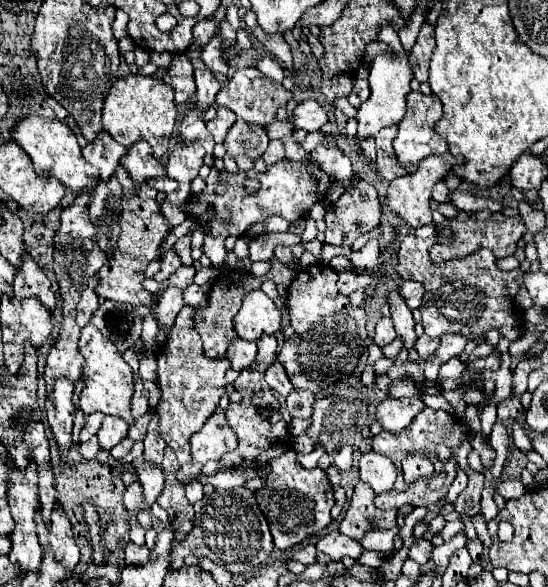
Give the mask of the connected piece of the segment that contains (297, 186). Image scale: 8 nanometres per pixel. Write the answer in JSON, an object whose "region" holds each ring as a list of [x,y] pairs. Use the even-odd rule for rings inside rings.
{"region":[[[281,159],[275,165],[269,165],[265,173],[257,171],[237,171],[229,173],[227,181],[219,179],[219,169],[211,167],[209,177],[205,179],[205,189],[201,191],[199,199],[195,203],[189,203],[187,213],[193,217],[209,215],[209,221],[203,225],[205,231],[205,241],[203,241],[203,253],[211,259],[213,267],[221,265],[221,247],[227,239],[227,235],[241,237],[249,231],[249,227],[257,221],[267,219],[269,215],[279,215],[285,221],[293,223],[301,217],[307,217],[311,207],[325,199],[329,187],[331,187],[331,177],[329,175],[309,175],[309,163],[297,163],[289,159]],[[249,175],[257,175],[261,179],[261,191],[257,195],[247,195],[243,189],[243,183]],[[231,215],[231,225],[221,225],[221,221]]]}

